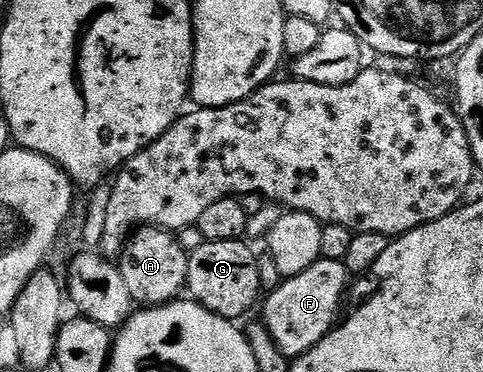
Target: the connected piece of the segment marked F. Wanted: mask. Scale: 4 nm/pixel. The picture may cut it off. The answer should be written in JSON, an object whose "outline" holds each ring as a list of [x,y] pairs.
{"outline":[[[321,257],[316,263],[309,265],[305,273],[286,276],[280,282],[279,288],[262,300],[262,326],[267,328],[284,355],[304,355],[309,349],[316,347],[330,333],[331,328],[336,326],[340,318],[339,298],[347,287],[347,279],[349,280],[349,272],[344,260]]]}

